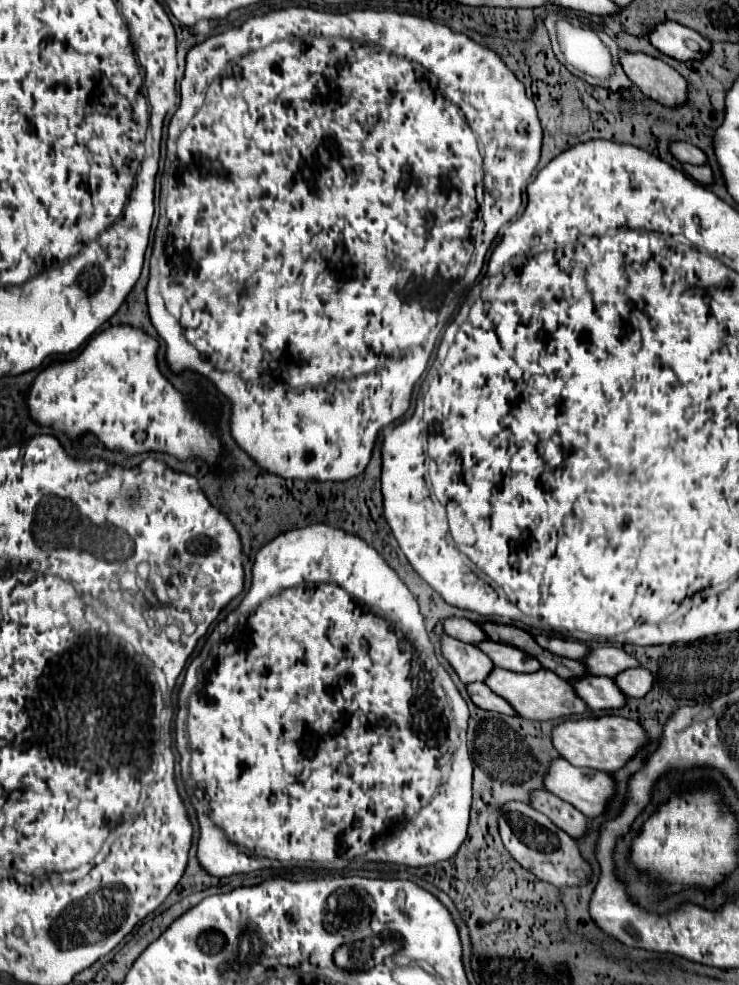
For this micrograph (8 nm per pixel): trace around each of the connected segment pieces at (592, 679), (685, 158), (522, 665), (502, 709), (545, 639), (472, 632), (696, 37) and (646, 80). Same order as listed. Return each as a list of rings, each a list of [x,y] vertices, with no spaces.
[[[589,676],[585,682],[571,684],[591,710],[619,710],[629,702],[629,698],[617,688],[615,680],[607,676]]]
[[[673,142],[671,152],[685,164],[707,164],[707,154],[687,142]]]
[[[485,642],[485,646],[479,646],[481,650],[485,650],[485,654],[493,660],[495,666],[505,668],[505,670],[513,670],[513,672],[537,672],[541,668],[541,664],[537,660],[533,660],[533,656],[513,648],[513,646],[505,646],[499,642]]]
[[[475,682],[475,684],[467,684],[467,692],[471,696],[471,700],[475,702],[475,706],[483,708],[483,710],[493,710],[499,714],[507,714],[507,716],[517,716],[515,708],[509,706],[509,702],[505,702],[505,698],[497,696],[489,686],[485,686],[483,682]]]
[[[535,636],[535,640],[539,642],[541,648],[563,656],[563,658],[571,658],[571,660],[583,660],[589,654],[589,648],[581,642],[573,642],[573,640],[563,640],[563,638],[549,638],[549,636]]]
[[[451,620],[445,622],[445,632],[461,642],[467,642],[467,644],[479,644],[479,642],[485,642],[487,640],[487,634],[485,630],[481,630],[481,626],[469,622],[469,620]]]
[[[663,22],[651,34],[649,40],[655,48],[659,48],[665,56],[675,60],[701,60],[711,52],[711,42],[705,40],[699,32],[677,24],[677,22]]]
[[[623,52],[621,64],[627,76],[639,86],[639,90],[647,98],[669,108],[683,106],[687,102],[687,80],[663,60],[651,58],[647,54]]]

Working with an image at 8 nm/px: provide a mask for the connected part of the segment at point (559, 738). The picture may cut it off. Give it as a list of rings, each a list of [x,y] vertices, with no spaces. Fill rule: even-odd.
[[[621,716],[567,720],[553,732],[553,744],[565,760],[569,760],[573,766],[587,766],[603,772],[617,772],[623,768],[647,742],[649,736],[643,724]]]

